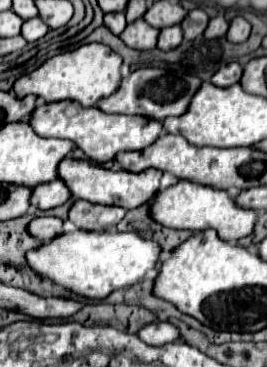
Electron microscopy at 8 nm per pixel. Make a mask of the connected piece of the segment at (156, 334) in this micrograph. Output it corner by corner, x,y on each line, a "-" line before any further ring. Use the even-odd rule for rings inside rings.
151,322
147,326
143,326
137,336
149,344
149,346
163,346
169,342
177,342
179,336
179,328
173,326
171,322

